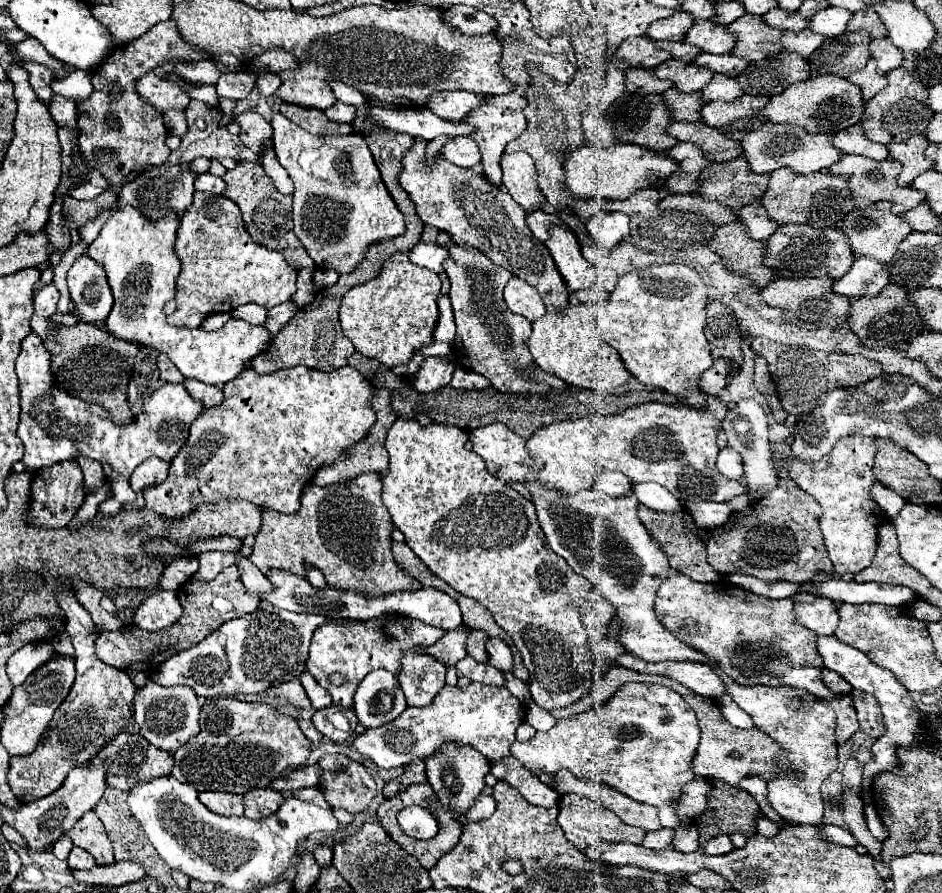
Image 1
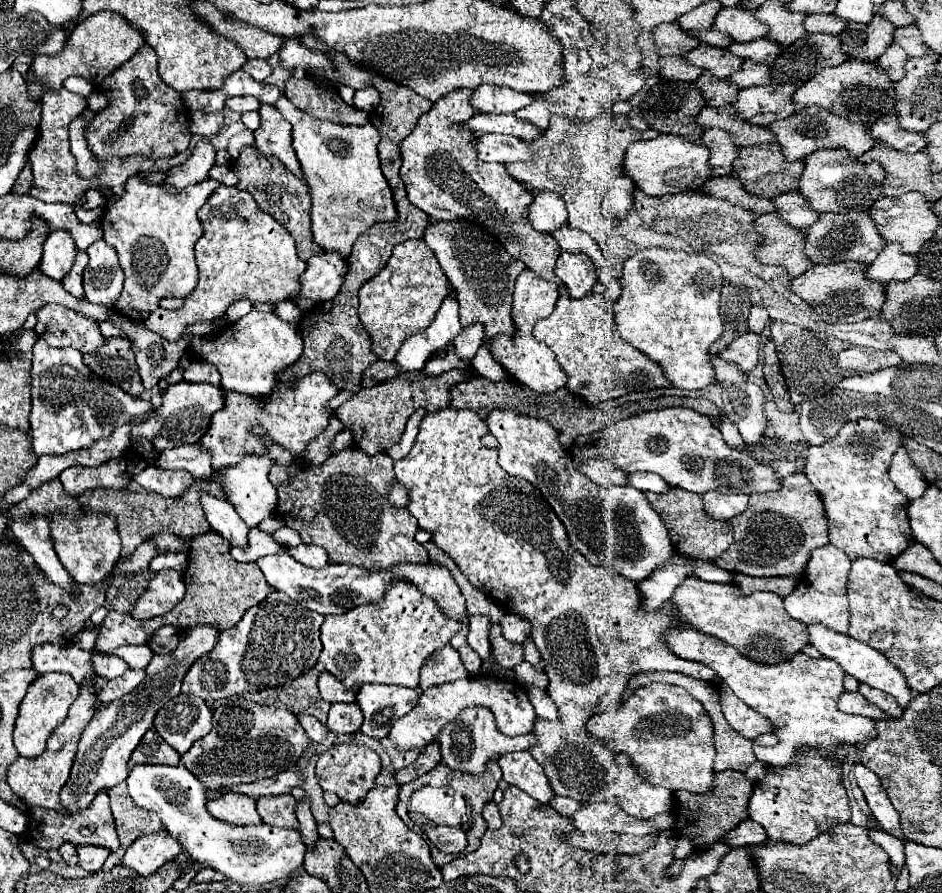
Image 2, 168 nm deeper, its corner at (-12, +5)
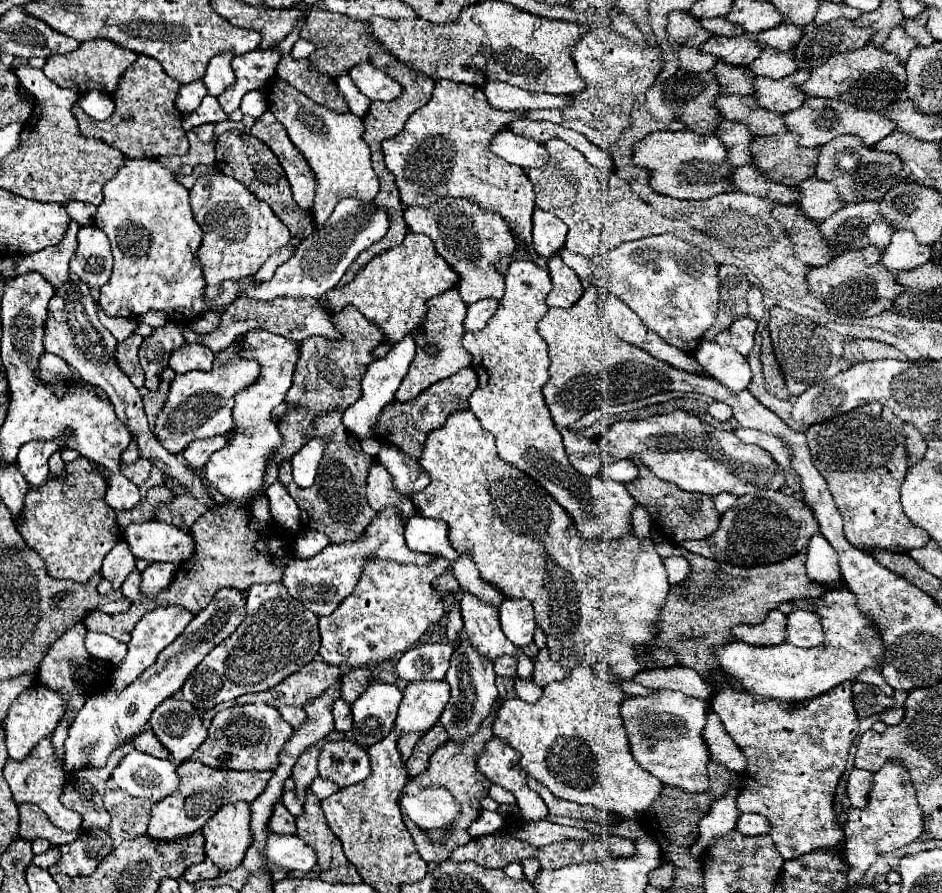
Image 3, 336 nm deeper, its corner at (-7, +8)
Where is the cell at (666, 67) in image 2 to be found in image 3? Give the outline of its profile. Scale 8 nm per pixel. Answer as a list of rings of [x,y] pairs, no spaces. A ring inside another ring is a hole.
[[[680,46],[676,50],[676,56],[678,56],[680,70],[684,72],[704,72],[704,70],[710,70],[718,62],[716,56],[702,54],[698,48],[688,48],[688,46]]]

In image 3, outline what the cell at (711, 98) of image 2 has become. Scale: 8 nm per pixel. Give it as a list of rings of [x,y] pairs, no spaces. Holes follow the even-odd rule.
[[[716,62],[716,66],[712,68],[712,74],[720,84],[720,96],[754,94],[754,88],[752,88],[754,78],[748,76],[744,66],[728,66],[724,62]]]

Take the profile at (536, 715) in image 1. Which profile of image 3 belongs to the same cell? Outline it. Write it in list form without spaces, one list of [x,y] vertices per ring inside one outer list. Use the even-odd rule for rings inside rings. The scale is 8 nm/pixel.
[[[514,678],[514,690],[516,690],[516,696],[524,702],[538,702],[542,698],[542,688],[538,684],[534,684],[532,680],[518,680]]]

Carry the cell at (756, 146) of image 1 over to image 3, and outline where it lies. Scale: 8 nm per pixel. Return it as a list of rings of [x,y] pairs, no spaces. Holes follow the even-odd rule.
[[[806,98],[800,108],[784,114],[784,124],[788,132],[798,136],[800,146],[822,146],[840,134],[854,134],[862,138],[866,146],[874,146],[894,130],[894,124],[890,120],[884,120],[880,112],[856,110],[850,108],[848,104],[842,104],[840,100],[830,100],[830,98]]]

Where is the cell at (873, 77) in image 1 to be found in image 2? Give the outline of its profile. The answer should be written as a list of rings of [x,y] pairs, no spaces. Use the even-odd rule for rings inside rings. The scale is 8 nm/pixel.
[[[891,43],[891,47],[877,59],[877,63],[889,73],[891,81],[899,81],[905,77],[907,59],[909,55],[905,55],[905,51],[897,43]]]

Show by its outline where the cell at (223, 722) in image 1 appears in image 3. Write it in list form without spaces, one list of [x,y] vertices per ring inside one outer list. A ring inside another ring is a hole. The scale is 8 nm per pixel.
[[[230,706],[216,712],[208,728],[208,738],[196,752],[192,752],[190,760],[218,770],[272,770],[280,764],[278,754],[282,752],[284,744],[292,738],[292,734],[294,728],[280,716],[280,712],[274,706]]]

